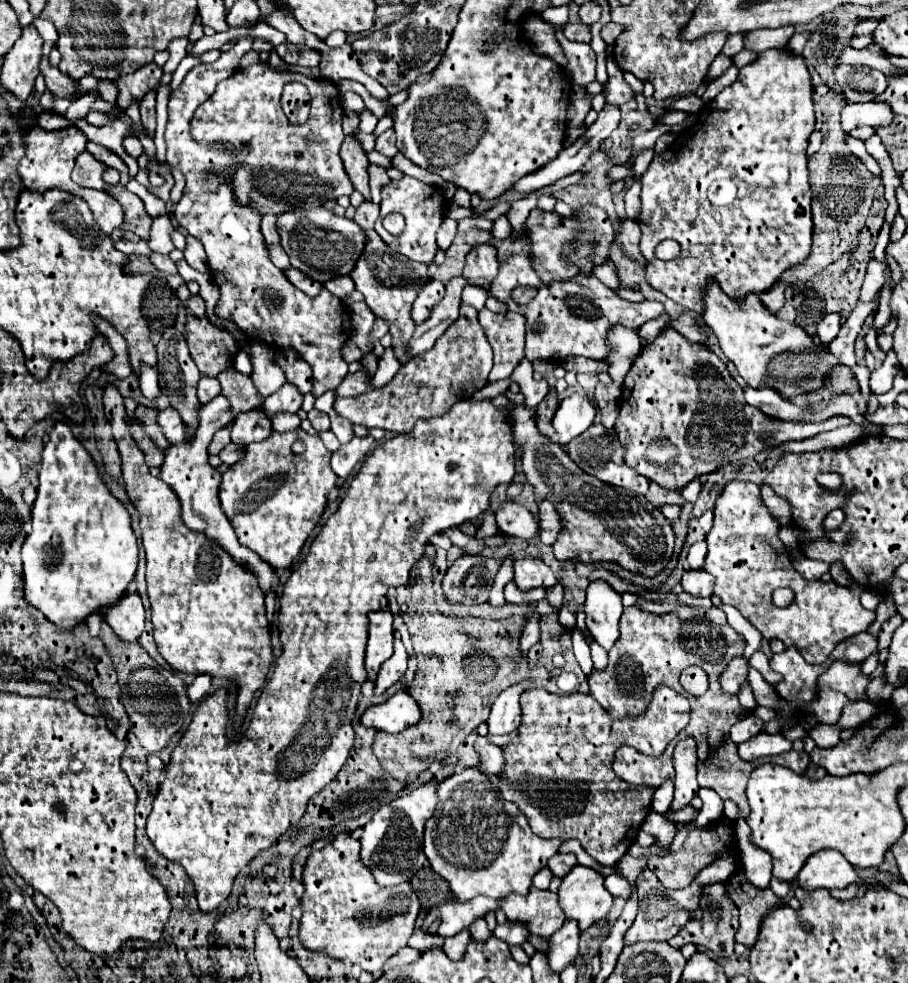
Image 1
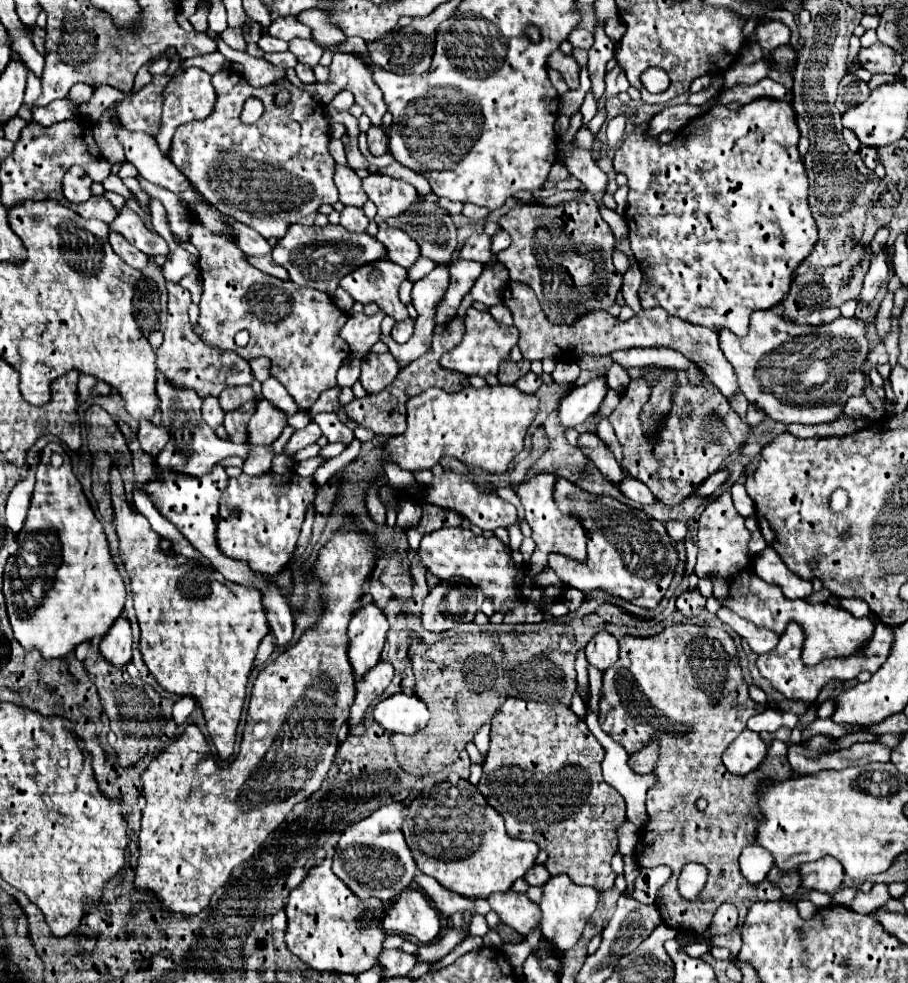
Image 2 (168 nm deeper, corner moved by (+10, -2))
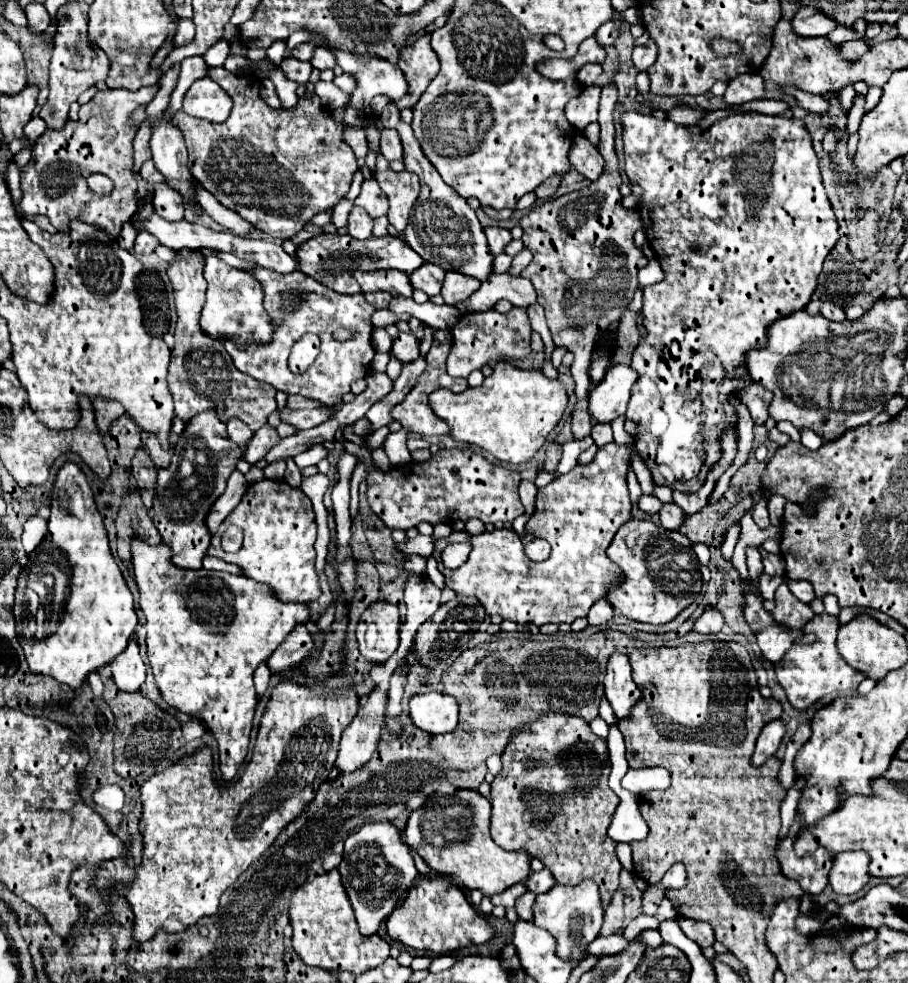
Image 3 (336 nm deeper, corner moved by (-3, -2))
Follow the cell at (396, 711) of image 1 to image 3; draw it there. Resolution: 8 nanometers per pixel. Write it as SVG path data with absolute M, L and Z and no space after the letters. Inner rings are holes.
M443 693L413 695L409 701L409 717L415 727L429 735L449 733L457 727L457 701Z

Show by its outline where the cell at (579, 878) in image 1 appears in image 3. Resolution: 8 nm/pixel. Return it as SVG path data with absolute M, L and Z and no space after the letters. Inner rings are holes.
M589 879L575 887L555 883L553 889L549 889L545 895L537 895L533 913L535 913L533 923L537 927L547 929L557 939L557 955L561 959L583 957L583 951L599 935L603 923L603 903L599 897L599 889Z

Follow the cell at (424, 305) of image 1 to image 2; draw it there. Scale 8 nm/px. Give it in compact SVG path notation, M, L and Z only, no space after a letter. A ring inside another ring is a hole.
M406 319L406 321L402 321L402 323L396 323L394 325L394 329L392 329L392 333L390 333L390 337L396 341L396 343L406 343L408 339L410 339L410 335L412 335L412 329L414 329L414 321L412 319Z

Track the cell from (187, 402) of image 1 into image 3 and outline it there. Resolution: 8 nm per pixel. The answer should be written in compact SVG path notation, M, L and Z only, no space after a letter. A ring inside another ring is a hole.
M207 409L205 413L197 413L197 417L193 417L193 421L187 421L185 431L181 433L181 437L175 445L175 455L171 459L171 465L165 469L159 469L157 489L155 489L157 497L153 499L151 515L153 515L153 523L159 529L163 541L173 549L171 561L177 567L201 569L201 559L207 553L209 539L211 539L203 521L205 521L205 515L207 515L209 507L213 505L213 501L225 491L225 483L227 483L229 475L235 471L237 459L239 459L239 447L237 447L237 443L233 443L227 437L225 423L219 421L219 417L217 417L217 413L213 413L213 409ZM189 475L199 477L201 483L197 483L195 487L191 487L187 491L183 487L183 483Z

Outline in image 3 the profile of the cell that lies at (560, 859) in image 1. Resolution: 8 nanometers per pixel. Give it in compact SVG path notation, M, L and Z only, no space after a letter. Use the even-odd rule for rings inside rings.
M543 869L543 871L537 871L537 873L531 873L527 879L525 879L525 885L531 893L539 895L539 893L547 893L547 889L551 889L555 883L555 877L553 873L549 873L549 869Z

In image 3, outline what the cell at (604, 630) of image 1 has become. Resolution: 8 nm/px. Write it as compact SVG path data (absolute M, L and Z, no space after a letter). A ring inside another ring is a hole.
M615 651L609 657L603 687L605 687L605 697L609 699L615 715L619 719L629 717L631 707L637 703L641 693L631 679L631 663L629 663L627 655Z

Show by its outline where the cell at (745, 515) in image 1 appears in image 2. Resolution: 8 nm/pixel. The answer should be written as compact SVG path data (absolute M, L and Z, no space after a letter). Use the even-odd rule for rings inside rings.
M724 491L718 499L706 505L698 519L698 563L696 563L696 575L698 577L712 577L714 593L720 601L720 605L732 609L740 617L752 621L758 627L772 629L774 633L782 635L786 625L790 621L796 621L802 625L802 629L808 633L808 641L804 643L802 661L806 665L816 665L822 659L830 657L850 657L858 653L874 635L874 623L868 617L856 619L848 611L840 607L832 607L828 603L810 605L804 599L790 601L782 595L782 591L776 585L770 585L756 577L750 571L750 557L748 557L748 539L750 531L744 527L744 517L736 513L732 505L730 491Z

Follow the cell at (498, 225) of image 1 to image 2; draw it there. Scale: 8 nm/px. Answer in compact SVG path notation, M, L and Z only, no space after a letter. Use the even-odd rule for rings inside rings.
M500 231L500 233L496 233L496 235L492 237L492 251L494 251L494 253L500 253L500 251L506 249L508 245L510 245L510 237L508 237L506 231Z

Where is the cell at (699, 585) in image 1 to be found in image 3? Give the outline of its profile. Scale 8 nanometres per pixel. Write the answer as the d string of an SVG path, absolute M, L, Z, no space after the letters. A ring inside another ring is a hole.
M707 607L695 621L695 631L699 633L719 633L723 627L723 615L715 607Z

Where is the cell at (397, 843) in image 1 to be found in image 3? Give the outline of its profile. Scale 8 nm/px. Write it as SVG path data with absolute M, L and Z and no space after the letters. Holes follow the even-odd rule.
M379 821L379 823L365 823L345 841L339 873L351 899L359 929L365 935L377 933L381 921L387 919L389 913L397 907L397 903L405 897L409 885L413 885L413 881L419 879L411 847L403 841L401 833L403 831L395 823Z

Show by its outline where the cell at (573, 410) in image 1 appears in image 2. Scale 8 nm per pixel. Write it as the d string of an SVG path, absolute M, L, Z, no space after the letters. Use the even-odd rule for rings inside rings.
M598 373L588 383L574 387L562 399L562 405L558 409L558 417L560 417L562 425L576 427L576 425L584 423L588 417L592 417L600 409L606 393L608 393L608 383L606 383L604 373Z

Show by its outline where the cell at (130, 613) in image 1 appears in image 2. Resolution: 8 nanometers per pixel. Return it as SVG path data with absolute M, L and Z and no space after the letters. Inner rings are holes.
M120 617L120 621L116 621L116 625L112 625L108 637L104 637L104 641L100 641L100 653L108 663L112 663L118 669L122 669L130 663L130 659L132 659L132 629L126 619Z

